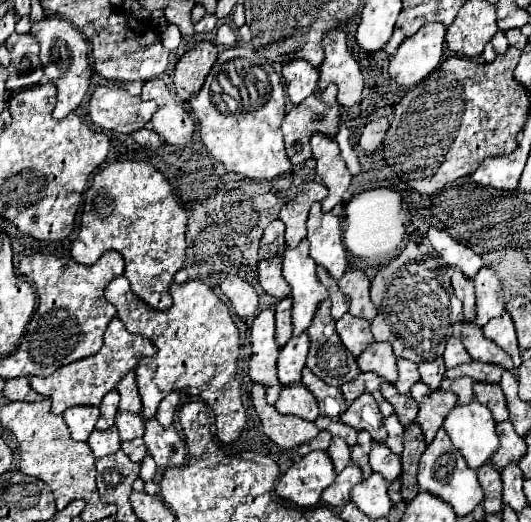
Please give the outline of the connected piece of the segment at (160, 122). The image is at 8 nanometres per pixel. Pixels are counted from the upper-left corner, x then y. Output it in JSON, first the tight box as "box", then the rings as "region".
{"box":[141,79,195,145],"region":[[[161,79],[145,81],[141,99],[155,101],[159,105],[157,113],[151,117],[151,123],[153,123],[153,131],[165,143],[183,145],[191,139],[195,131],[195,121]]]}

